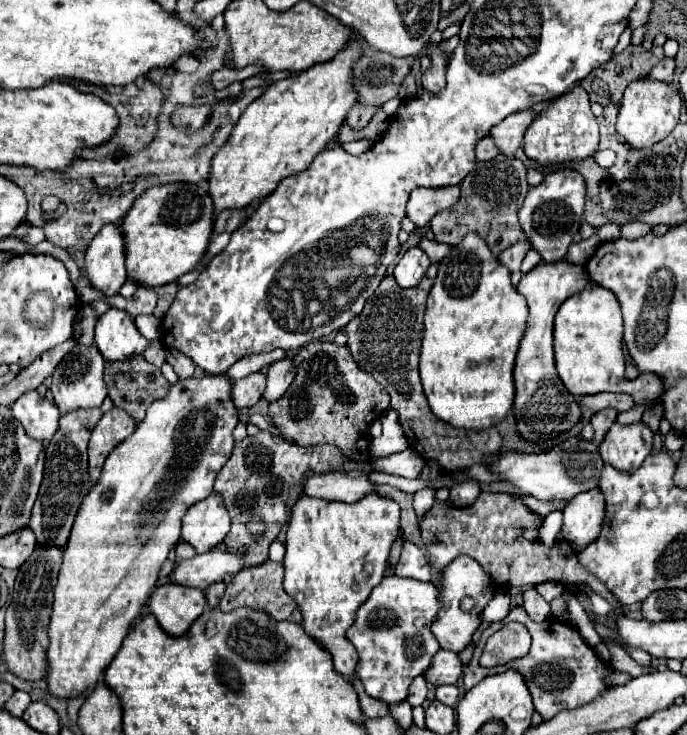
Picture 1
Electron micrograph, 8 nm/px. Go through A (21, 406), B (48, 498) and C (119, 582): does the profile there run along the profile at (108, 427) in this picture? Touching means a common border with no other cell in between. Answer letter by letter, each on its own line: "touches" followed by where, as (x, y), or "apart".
A: apart
B: touches (86, 450)
C: touches (112, 449)

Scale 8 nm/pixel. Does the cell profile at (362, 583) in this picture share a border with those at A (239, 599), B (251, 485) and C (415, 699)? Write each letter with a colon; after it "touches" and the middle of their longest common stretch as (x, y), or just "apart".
A: touches (284, 589)
B: touches (293, 507)
C: apart

